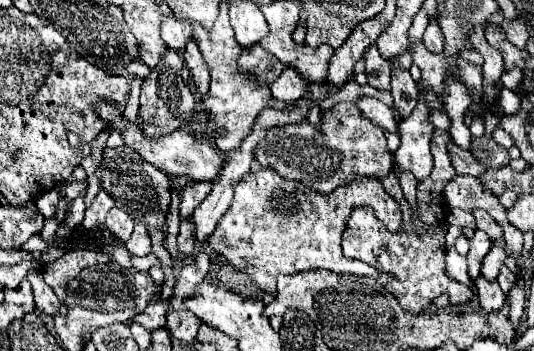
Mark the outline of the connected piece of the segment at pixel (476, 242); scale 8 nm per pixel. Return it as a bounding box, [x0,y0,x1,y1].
[467,230,493,280]

